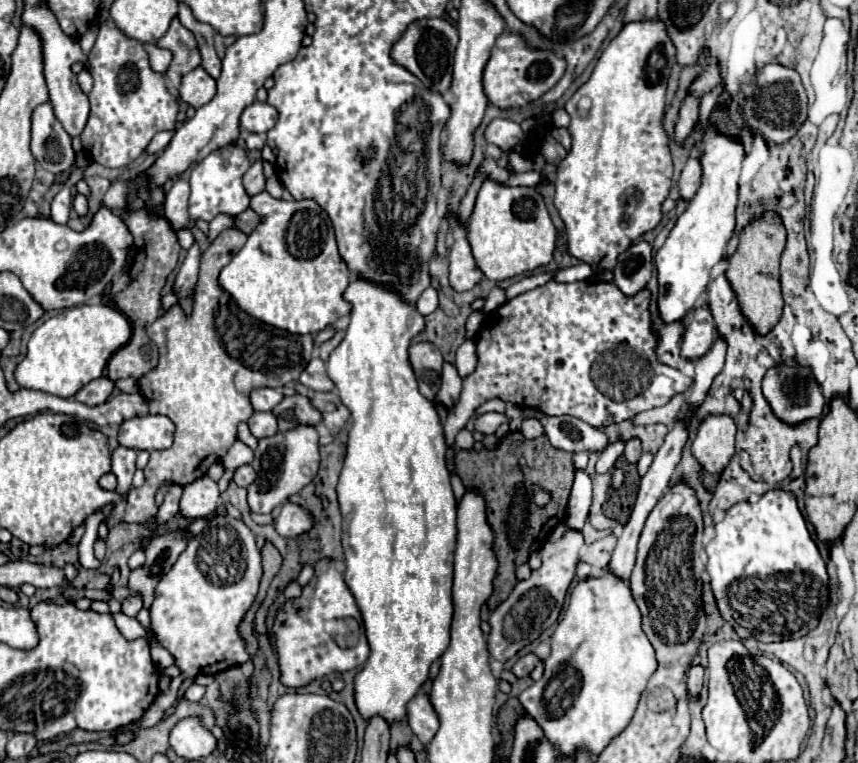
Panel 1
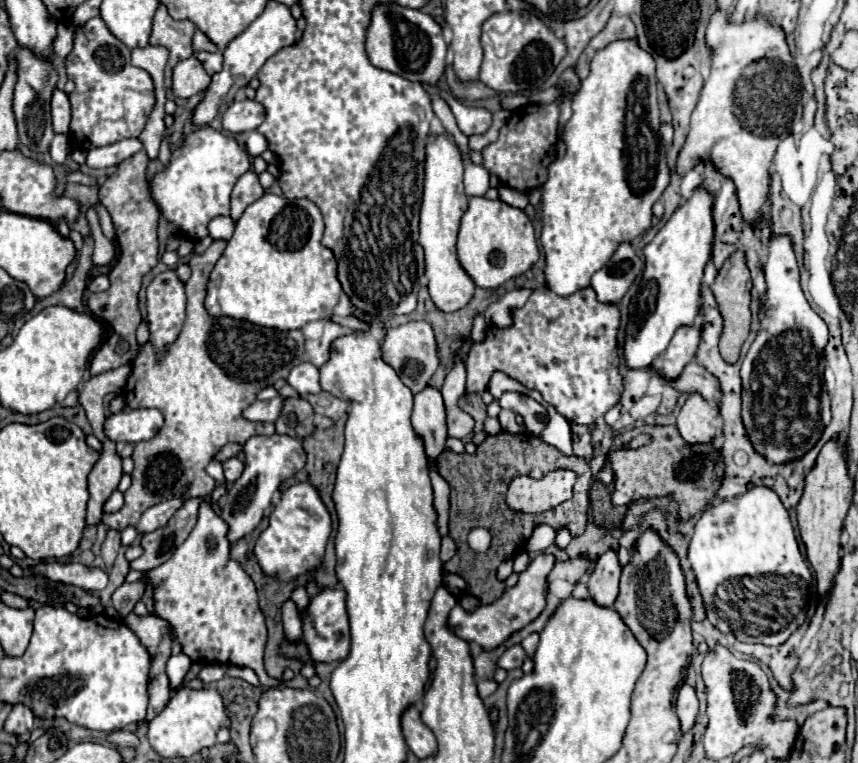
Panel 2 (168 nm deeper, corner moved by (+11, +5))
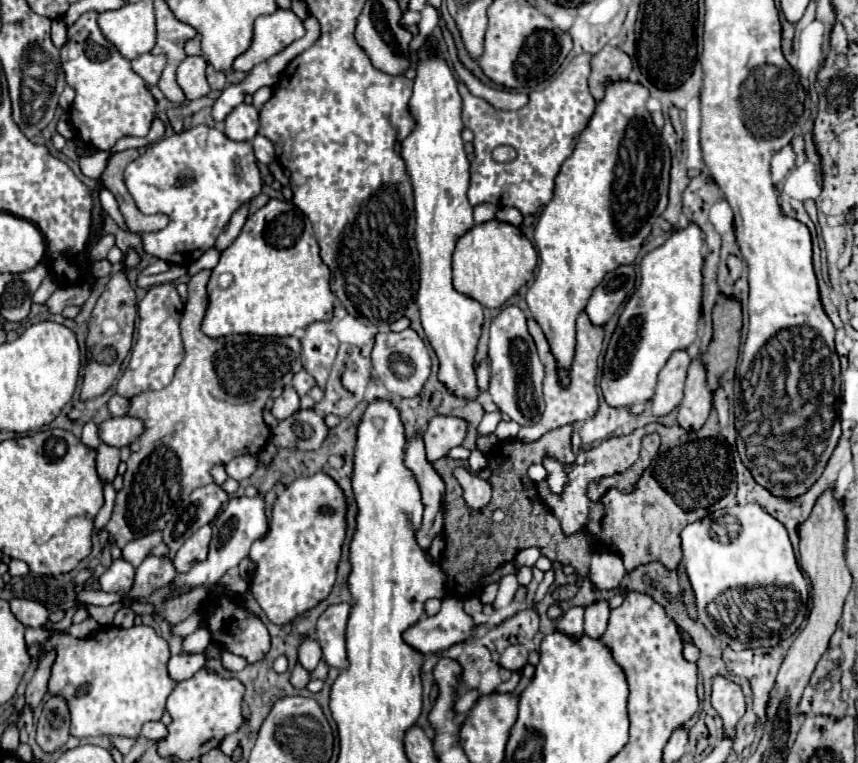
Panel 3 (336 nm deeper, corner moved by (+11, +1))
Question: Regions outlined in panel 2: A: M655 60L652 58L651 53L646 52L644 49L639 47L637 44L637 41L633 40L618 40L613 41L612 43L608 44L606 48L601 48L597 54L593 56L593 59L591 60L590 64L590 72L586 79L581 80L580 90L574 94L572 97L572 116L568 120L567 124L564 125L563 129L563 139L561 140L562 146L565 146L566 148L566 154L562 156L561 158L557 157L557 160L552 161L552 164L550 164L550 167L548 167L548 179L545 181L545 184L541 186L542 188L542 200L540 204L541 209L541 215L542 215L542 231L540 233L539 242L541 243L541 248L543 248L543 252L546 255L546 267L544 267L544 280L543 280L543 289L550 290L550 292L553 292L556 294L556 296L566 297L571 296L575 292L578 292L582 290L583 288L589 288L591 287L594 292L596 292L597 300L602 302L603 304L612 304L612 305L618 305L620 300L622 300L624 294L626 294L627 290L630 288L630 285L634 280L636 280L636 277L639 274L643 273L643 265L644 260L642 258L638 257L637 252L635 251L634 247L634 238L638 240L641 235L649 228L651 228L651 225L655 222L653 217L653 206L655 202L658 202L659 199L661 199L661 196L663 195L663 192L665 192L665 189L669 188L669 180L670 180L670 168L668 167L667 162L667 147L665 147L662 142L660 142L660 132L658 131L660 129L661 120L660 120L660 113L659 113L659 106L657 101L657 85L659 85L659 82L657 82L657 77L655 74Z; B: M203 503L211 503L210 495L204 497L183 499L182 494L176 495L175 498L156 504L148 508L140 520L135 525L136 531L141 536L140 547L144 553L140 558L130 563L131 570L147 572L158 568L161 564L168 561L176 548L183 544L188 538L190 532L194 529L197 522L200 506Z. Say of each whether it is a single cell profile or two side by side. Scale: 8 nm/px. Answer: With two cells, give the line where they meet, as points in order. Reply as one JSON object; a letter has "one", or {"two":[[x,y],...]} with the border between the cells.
{"A":{"two":[[633,244],[630,242],[623,243],[601,268],[591,276],[590,286]]},"B":{"two":[[185,499],[163,525],[140,535]]}}

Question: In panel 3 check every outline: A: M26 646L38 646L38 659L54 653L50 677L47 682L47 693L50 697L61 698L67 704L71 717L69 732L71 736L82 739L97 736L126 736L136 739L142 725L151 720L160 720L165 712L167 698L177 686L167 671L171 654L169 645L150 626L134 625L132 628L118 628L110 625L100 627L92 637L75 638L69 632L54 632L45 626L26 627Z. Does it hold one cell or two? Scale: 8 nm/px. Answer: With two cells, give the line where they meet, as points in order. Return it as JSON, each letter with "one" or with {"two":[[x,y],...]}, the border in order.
{"A":"one"}

